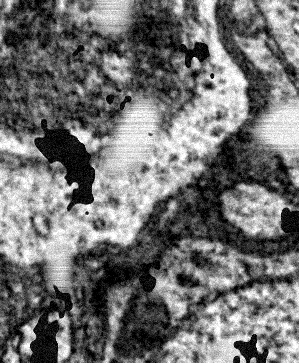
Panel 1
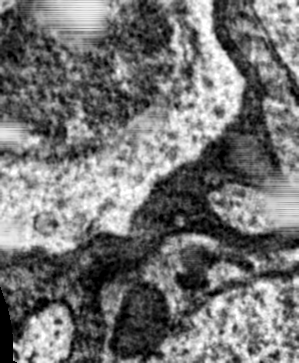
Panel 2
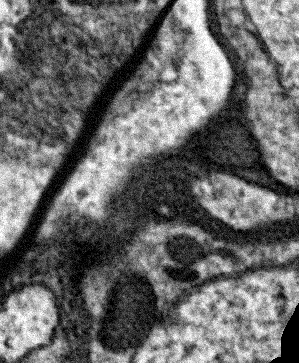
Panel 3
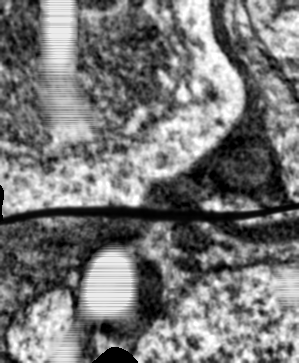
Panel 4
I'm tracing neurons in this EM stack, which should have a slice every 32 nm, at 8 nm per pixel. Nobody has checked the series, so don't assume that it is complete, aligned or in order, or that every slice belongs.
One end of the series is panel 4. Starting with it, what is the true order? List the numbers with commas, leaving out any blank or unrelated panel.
4, 3, 2, 1

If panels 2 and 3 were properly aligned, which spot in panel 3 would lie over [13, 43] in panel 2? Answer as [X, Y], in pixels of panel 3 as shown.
[28, 54]

